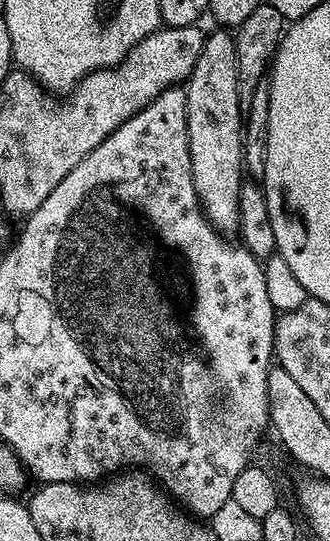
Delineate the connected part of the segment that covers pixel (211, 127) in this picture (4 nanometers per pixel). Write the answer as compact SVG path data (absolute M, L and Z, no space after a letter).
M214 28L206 34L206 43L202 45L184 89L193 186L203 214L214 228L222 234L235 233L239 226L239 192L244 182L244 112L238 95L236 44L229 29Z

